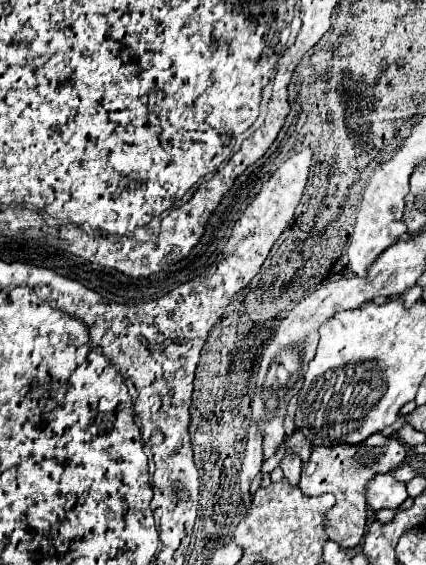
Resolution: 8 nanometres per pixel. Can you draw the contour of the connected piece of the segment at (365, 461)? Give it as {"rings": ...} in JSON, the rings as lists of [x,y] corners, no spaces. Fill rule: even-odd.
{"rings":[[[381,432],[371,434],[361,444],[335,444],[335,446],[315,446],[311,458],[303,464],[303,474],[299,488],[303,494],[319,496],[331,492],[337,502],[325,514],[325,532],[331,540],[339,542],[341,548],[353,548],[361,542],[367,522],[367,502],[365,502],[365,484],[375,474],[391,472],[405,460],[405,444],[397,436],[383,436]]]}

